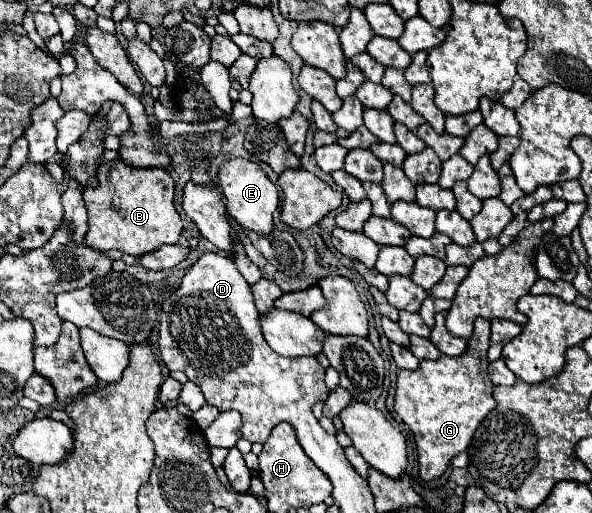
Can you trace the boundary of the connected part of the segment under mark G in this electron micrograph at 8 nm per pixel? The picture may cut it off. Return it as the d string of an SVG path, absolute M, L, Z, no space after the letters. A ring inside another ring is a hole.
M477 319L475 321L475 331L467 341L467 351L459 357L445 357L441 355L435 361L421 361L417 371L407 371L401 369L397 375L397 395L395 395L395 413L411 427L417 443L417 453L419 453L419 475L425 481L437 479L439 475L445 473L449 461L467 449L475 429L479 423L487 417L487 413L495 407L493 399L493 383L487 375L487 347L489 347L489 335L491 335L491 323L487 319Z

